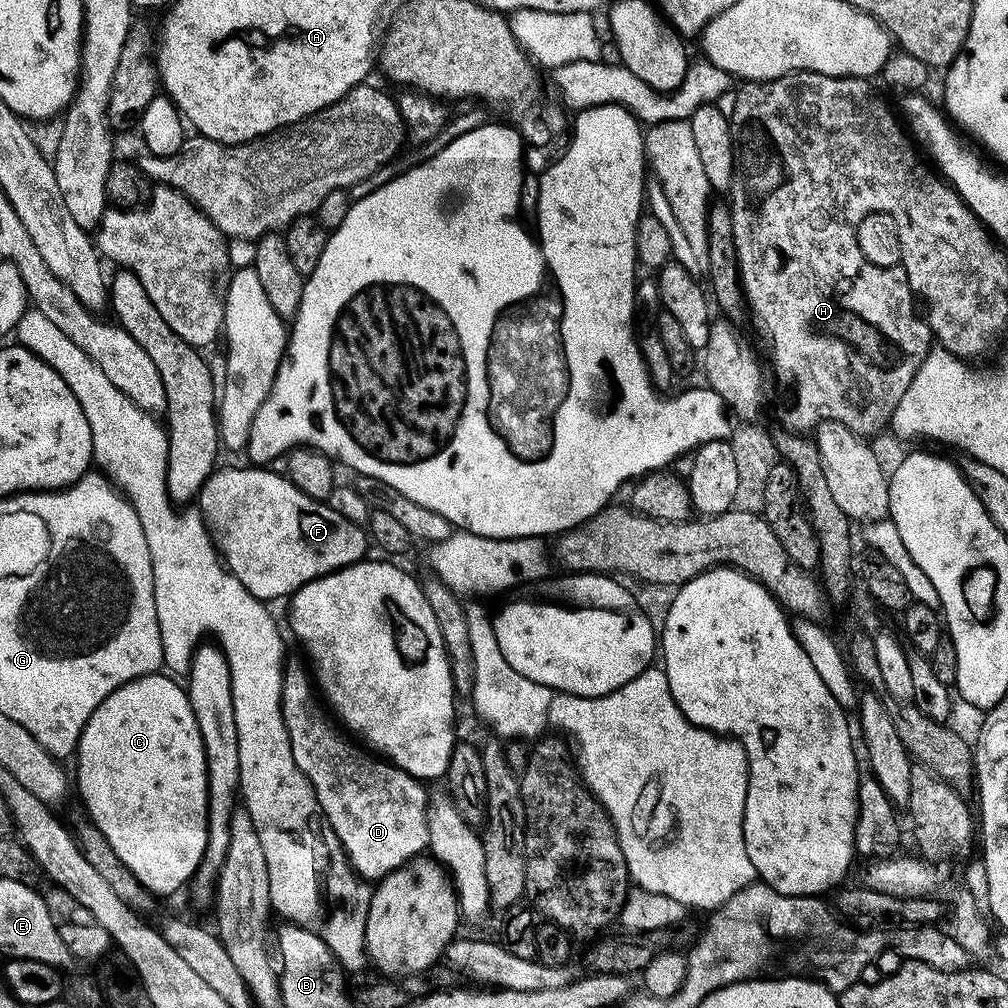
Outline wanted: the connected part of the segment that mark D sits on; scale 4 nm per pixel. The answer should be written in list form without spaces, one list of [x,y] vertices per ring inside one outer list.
[[[285,667],[282,712],[294,762],[311,782],[320,809],[339,838],[352,871],[369,882],[379,882],[391,872],[411,865],[423,853],[420,851],[428,848],[430,792],[415,776],[389,764],[346,734],[315,695],[309,669],[307,672],[304,668]]]

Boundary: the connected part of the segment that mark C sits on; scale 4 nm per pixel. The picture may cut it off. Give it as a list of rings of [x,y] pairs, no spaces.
[[[168,674],[139,676],[114,690],[90,714],[74,753],[74,784],[80,787],[83,807],[126,870],[160,898],[191,881],[208,841],[207,760],[202,734],[187,691],[171,679],[175,680]]]

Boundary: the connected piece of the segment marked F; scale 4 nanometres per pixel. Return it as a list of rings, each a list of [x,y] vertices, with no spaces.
[[[220,466],[213,470],[200,491],[198,511],[228,571],[242,582],[242,586],[246,586],[246,590],[250,590],[250,594],[254,594],[254,598],[273,602],[279,596],[291,597],[303,584],[358,564],[369,555],[370,536],[361,525],[342,517],[327,502],[302,494],[302,490],[291,484],[287,476],[274,474],[264,466],[247,467]]]

